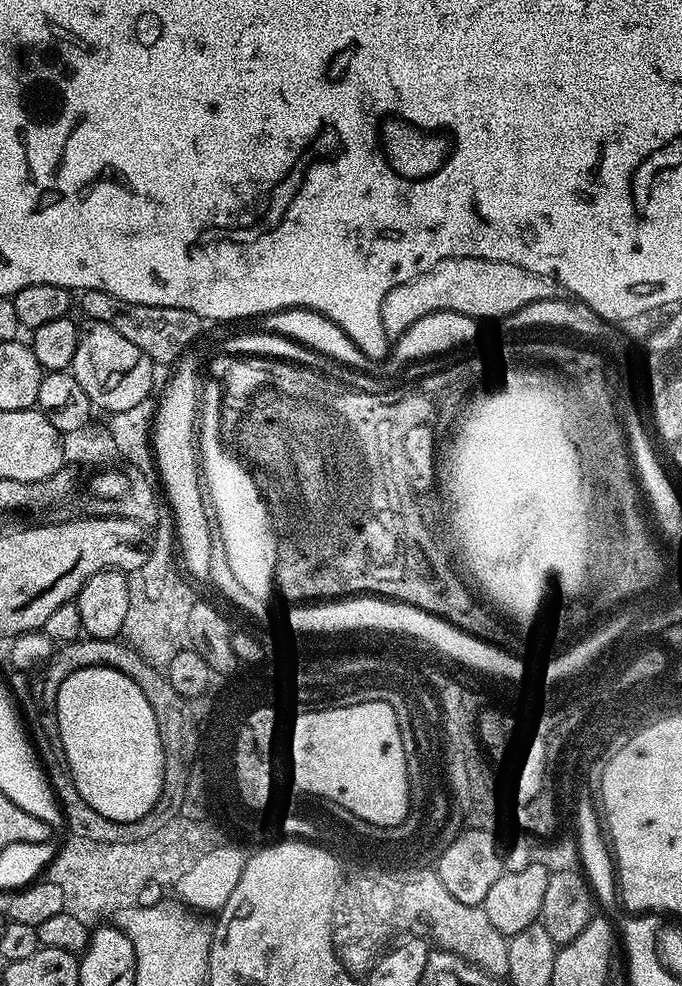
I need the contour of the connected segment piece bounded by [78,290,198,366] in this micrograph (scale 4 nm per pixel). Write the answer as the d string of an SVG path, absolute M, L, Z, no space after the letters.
M84 290L78 296L78 308L81 308L87 319L109 323L127 341L134 342L139 350L144 351L157 365L171 365L181 355L197 343L198 318L190 310L178 310L170 306L142 306L114 298L102 290Z

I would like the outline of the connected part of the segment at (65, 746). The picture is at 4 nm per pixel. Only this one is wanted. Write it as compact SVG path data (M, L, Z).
M86 668L80 669L76 673L70 674L58 690L56 714L58 730L60 731L62 750L65 751L65 760L68 763L69 773L72 775L74 786L77 787L78 794L94 809L102 819L129 820L140 813L148 811L148 805L158 802L156 798L157 789L160 786L160 744L156 736L156 725L153 724L152 712L149 712L148 704L145 704L142 690L126 674L120 673L116 669L110 668Z

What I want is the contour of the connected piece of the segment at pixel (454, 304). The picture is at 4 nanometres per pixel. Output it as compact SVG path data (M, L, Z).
M441 257L425 262L418 266L417 272L407 279L399 279L398 283L391 284L383 295L376 301L378 327L386 328L386 343L395 345L401 334L406 331L415 320L423 316L431 316L433 312L460 312L464 316L499 316L505 318L512 312L522 310L528 303L535 300L547 300L561 295L562 289L552 276L537 276L536 273L526 270L526 266L518 266L515 262L498 262L486 258L449 258Z

